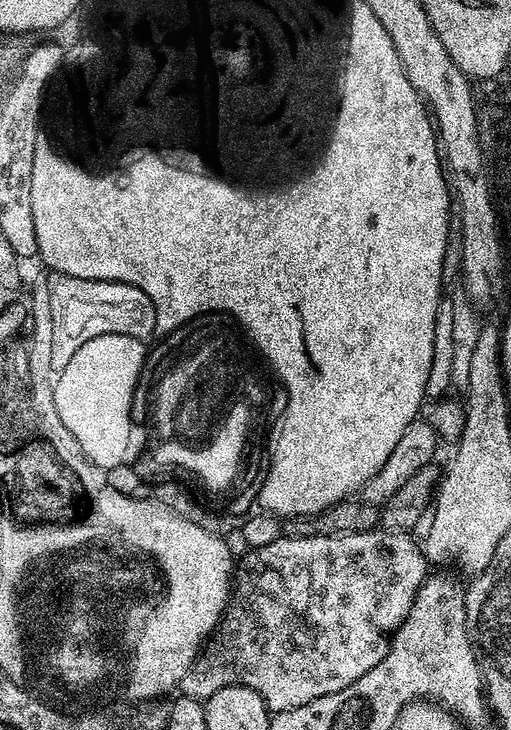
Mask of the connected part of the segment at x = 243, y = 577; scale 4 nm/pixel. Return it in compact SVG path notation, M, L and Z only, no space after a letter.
M373 530L345 536L286 536L281 534L274 542L270 542L270 546L253 548L245 553L241 560L239 557L238 563L235 565L234 587L231 589L231 597L220 622L208 637L199 656L186 670L186 674L182 675L178 692L181 696L189 696L203 702L209 700L215 692L226 686L243 684L244 687L254 690L262 697L264 705L272 714L294 710L298 706L306 706L306 702L314 702L314 698L322 698L326 694L338 694L338 690L346 690L346 686L350 686L358 678L362 678L362 674L366 674L366 670L374 670L374 666L378 666L378 662L382 662L382 658L386 658L390 634L394 633L400 627L400 623L408 617L412 600L423 586L424 579L430 575L430 565L423 547L407 532Z

